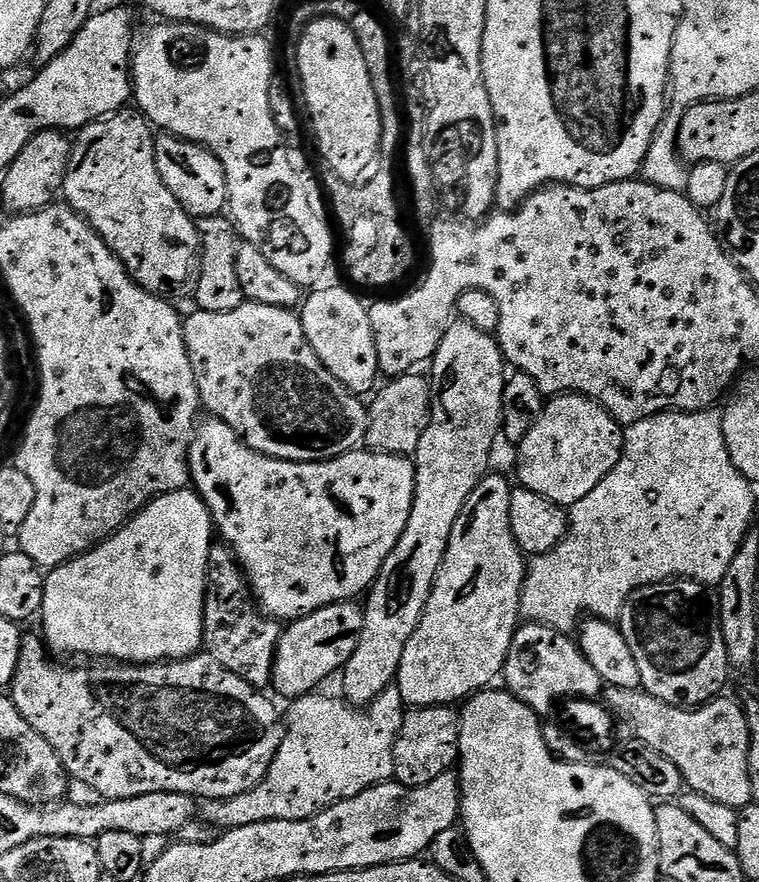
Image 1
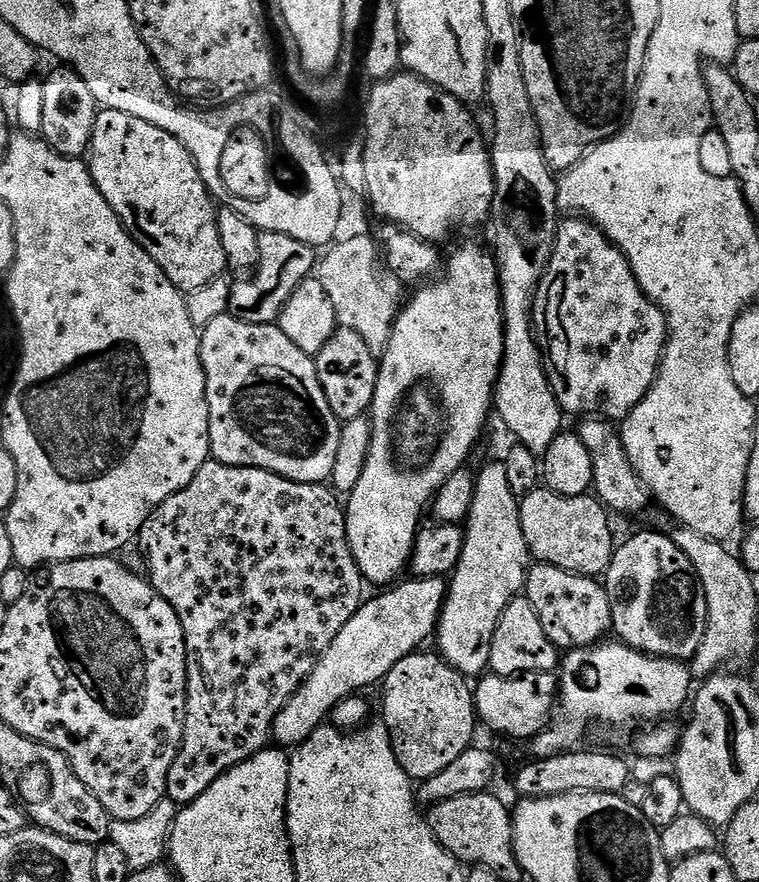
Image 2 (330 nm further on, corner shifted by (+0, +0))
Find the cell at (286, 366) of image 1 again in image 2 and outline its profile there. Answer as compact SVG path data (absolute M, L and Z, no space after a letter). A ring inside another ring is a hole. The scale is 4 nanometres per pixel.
M232 315L214 318L210 326L202 329L200 334L200 357L206 374L206 402L208 403L208 417L210 418L210 453L211 459L238 466L239 468L261 468L267 472L273 472L292 480L295 484L323 484L331 481L334 470L334 458L338 458L338 438L342 421L330 410L330 402L326 402L326 394L322 390L322 382L318 382L318 370L313 357L306 355L286 334L282 334L279 323L275 324L251 324L242 322Z

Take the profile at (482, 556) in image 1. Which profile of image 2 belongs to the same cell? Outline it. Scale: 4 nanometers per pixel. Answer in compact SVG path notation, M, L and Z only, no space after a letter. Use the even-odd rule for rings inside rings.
M503 462L488 464L481 472L475 473L475 478L474 502L468 511L464 528L462 558L458 558L458 566L452 571L448 584L448 597L444 599L440 623L436 625L434 633L435 643L440 643L439 655L443 656L454 670L458 670L463 676L469 678L479 678L489 671L490 646L494 642L494 630L506 606L525 591L530 567L530 553L526 546L526 538L522 534L520 502L514 490L510 490L506 466Z

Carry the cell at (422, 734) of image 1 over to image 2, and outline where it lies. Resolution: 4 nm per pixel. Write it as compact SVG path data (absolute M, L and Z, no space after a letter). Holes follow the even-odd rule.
M417 650L412 652L382 682L384 688L384 716L382 722L390 734L390 742L402 770L414 782L434 778L434 774L446 770L450 762L456 761L466 749L473 747L478 729L476 719L476 702L474 688L469 677L463 676L458 670L454 670L447 664L443 656L435 651Z

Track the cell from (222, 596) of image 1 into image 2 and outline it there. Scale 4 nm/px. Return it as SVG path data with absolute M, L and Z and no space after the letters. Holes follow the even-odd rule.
M208 459L194 474L190 486L178 490L166 502L150 514L150 518L140 527L138 545L144 551L144 564L148 567L147 579L174 606L174 614L178 614L178 622L182 622L184 641L188 651L188 697L186 698L186 718L182 730L182 742L178 754L174 758L174 766L170 766L168 775L167 799L178 806L194 802L198 794L206 794L222 774L226 774L234 766L246 762L254 754L269 747L274 718L290 702L290 698L306 682L306 678L318 666L322 654L338 638L338 633L360 608L366 599L366 581L358 570L358 562L354 562L354 554L350 550L350 542L346 534L346 508L341 497L327 483L295 484L284 476L267 472L261 468L239 468Z

